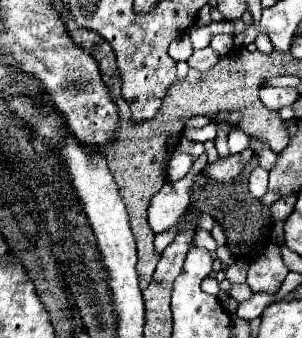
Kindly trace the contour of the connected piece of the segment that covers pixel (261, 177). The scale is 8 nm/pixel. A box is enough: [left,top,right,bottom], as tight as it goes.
[249,166,269,200]

